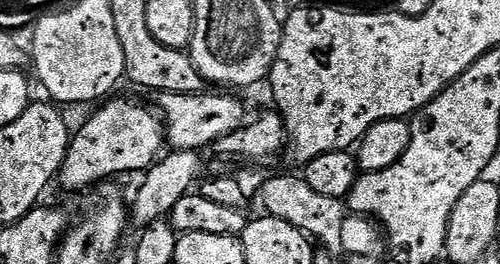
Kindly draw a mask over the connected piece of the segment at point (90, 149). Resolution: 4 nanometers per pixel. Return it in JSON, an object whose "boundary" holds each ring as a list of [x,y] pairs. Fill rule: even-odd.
{"boundary":[[[111,97],[80,131],[74,132],[61,165],[57,179],[71,191],[114,180],[115,175],[127,175],[130,171],[146,172],[160,158],[165,147],[165,128],[154,110],[142,107],[131,99]],[[160,150],[160,151],[159,151]]]}

